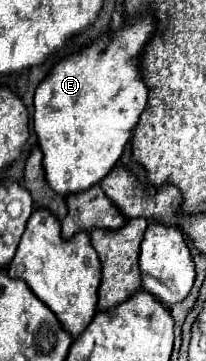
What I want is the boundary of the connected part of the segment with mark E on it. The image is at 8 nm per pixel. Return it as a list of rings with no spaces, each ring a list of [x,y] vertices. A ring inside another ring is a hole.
[[[138,17],[136,21],[124,23],[118,31],[114,31],[112,37],[104,37],[82,53],[70,55],[56,63],[50,75],[38,85],[34,95],[34,131],[44,153],[44,175],[54,193],[72,195],[98,185],[122,157],[138,117],[146,109],[148,89],[140,77],[138,57],[144,43],[154,33],[152,23],[152,17]]]

